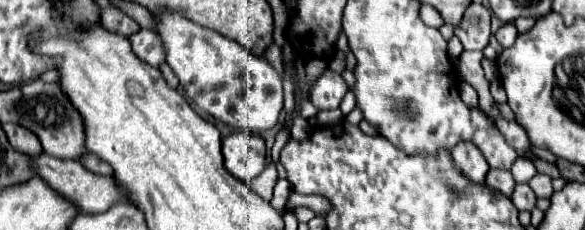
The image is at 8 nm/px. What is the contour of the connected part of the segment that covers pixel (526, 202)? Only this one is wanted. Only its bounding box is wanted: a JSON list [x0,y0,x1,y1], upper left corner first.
[512,184,536,210]

